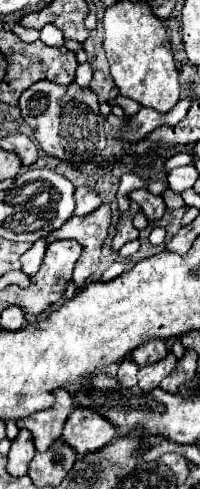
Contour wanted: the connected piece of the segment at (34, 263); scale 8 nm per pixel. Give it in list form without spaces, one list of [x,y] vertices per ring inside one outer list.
[[[37,239],[37,243],[33,243],[33,247],[21,257],[21,265],[27,275],[35,275],[41,269],[45,251],[47,251],[47,239]]]

